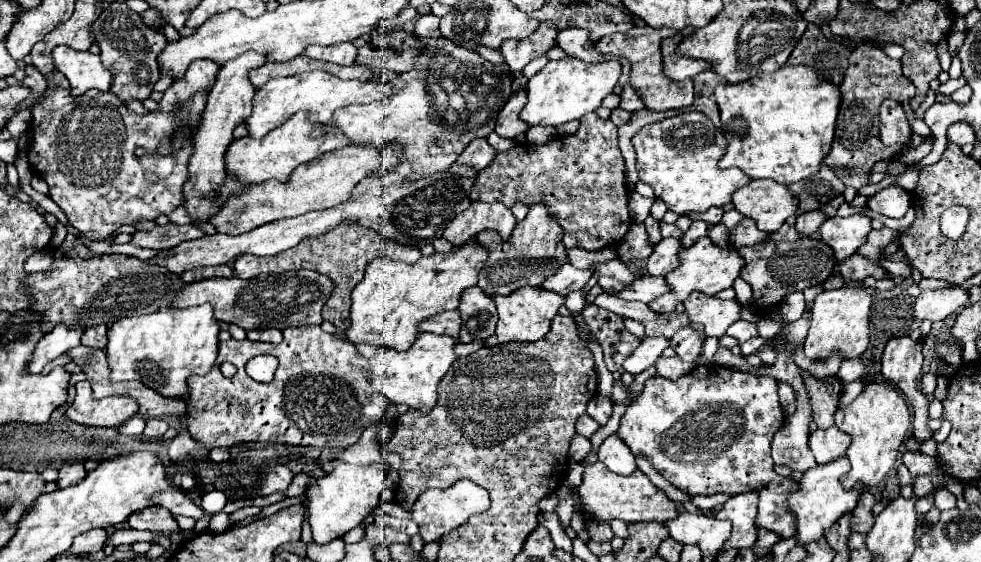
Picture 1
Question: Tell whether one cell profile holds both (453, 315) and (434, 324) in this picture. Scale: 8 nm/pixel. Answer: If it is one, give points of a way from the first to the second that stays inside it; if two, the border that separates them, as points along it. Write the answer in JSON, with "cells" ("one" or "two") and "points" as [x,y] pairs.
{"cells":"one","points":[[443,318]]}

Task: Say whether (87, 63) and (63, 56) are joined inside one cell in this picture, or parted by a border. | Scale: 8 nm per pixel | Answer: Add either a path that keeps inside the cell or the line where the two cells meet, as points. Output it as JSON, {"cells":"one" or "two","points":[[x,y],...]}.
{"cells":"one","points":[[77,58]]}

